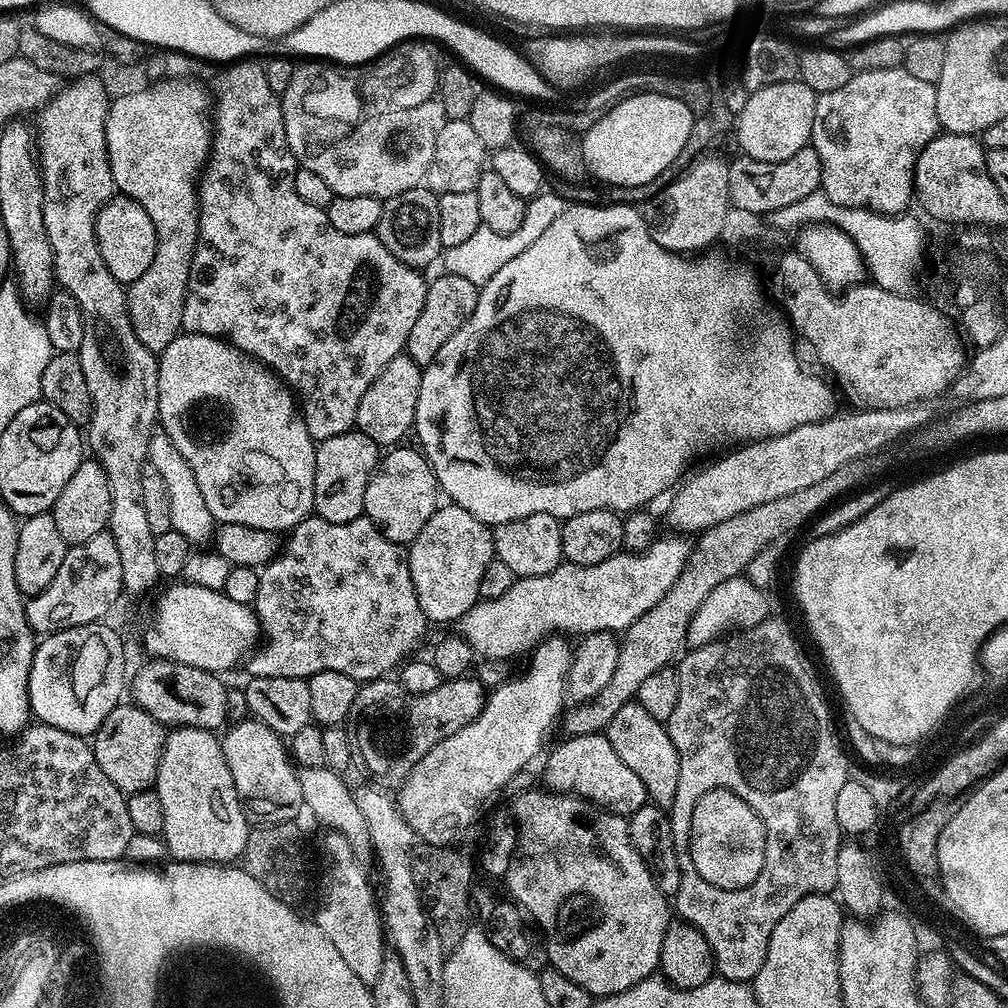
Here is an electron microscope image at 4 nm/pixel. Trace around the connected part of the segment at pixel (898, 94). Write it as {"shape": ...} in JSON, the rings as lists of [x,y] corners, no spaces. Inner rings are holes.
{"shape":[[[901,66],[894,69],[870,70],[869,72],[857,72],[852,74],[849,81],[841,89],[830,90],[824,95],[817,95],[816,113],[812,123],[811,147],[815,148],[820,159],[820,188],[828,195],[828,200],[832,204],[837,204],[840,208],[852,208],[851,210],[867,210],[869,212],[883,212],[885,214],[900,214],[905,211],[908,203],[913,203],[915,178],[915,166],[919,155],[930,141],[935,139],[941,131],[940,119],[938,118],[938,106],[936,105],[936,86],[931,79],[923,80],[920,76],[915,76],[915,71]]]}

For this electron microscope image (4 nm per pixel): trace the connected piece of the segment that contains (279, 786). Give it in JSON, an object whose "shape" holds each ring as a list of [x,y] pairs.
{"shape":[[[255,718],[241,719],[231,727],[223,733],[220,745],[226,766],[230,766],[230,778],[234,778],[234,790],[238,790],[240,802],[245,809],[253,817],[268,818],[271,812],[279,808],[303,805],[300,774],[290,755],[289,745],[280,735]]]}

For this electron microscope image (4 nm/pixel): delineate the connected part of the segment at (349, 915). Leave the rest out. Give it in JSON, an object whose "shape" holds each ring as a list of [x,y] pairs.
{"shape":[[[331,830],[324,832],[324,852],[328,855],[328,873],[324,876],[324,893],[320,896],[320,901],[316,904],[316,916],[314,923],[326,938],[330,938],[331,944],[338,949],[338,954],[346,961],[346,966],[354,970],[362,982],[371,985],[377,978],[381,970],[381,964],[386,954],[385,931],[382,925],[382,908],[378,903],[378,896],[372,893],[372,888],[368,885],[368,880],[364,877],[365,865],[356,857],[350,842],[342,838],[342,834]]]}

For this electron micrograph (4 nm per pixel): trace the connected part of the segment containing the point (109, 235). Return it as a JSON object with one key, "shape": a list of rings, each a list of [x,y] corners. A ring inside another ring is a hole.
{"shape":[[[123,194],[113,195],[96,214],[96,241],[106,266],[119,284],[125,286],[136,281],[150,266],[156,253],[156,231],[150,214]]]}

